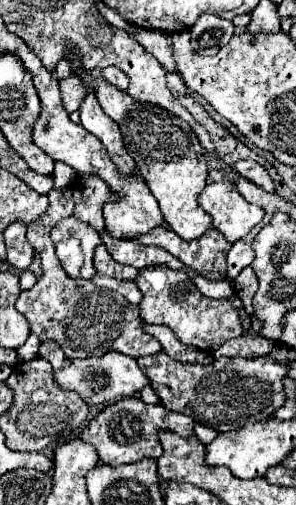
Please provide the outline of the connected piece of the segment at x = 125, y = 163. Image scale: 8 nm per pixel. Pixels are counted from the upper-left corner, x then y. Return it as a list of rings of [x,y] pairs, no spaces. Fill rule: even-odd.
[[[87,91],[87,99],[83,101],[83,107],[79,109],[79,113],[81,113],[81,125],[89,133],[95,133],[97,139],[105,145],[105,149],[107,149],[111,161],[115,163],[119,175],[121,177],[133,177],[137,167],[135,167],[135,161],[129,157],[129,153],[123,147],[119,125],[105,111],[101,111],[99,101],[89,91]]]

